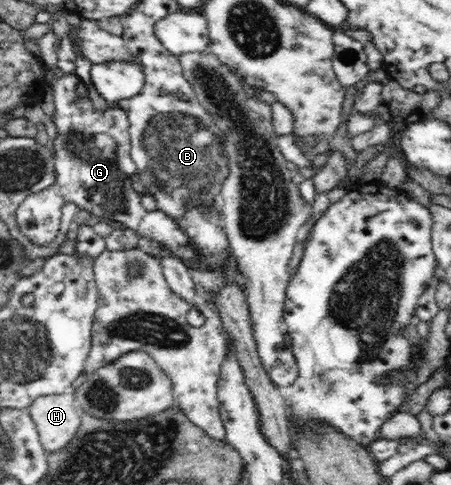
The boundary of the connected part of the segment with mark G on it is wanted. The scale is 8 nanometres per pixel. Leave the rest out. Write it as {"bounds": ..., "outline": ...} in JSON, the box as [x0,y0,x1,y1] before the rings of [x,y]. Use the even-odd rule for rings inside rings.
{"bounds":[16,73,195,258],"outline":[[[59,73],[49,85],[53,95],[51,122],[57,129],[57,138],[51,141],[49,148],[54,154],[58,181],[23,200],[16,213],[19,230],[38,245],[53,243],[60,229],[63,205],[74,203],[89,211],[95,220],[119,221],[137,231],[140,237],[155,239],[175,257],[190,258],[195,252],[187,246],[189,240],[171,216],[159,209],[147,211],[141,204],[141,194],[133,186],[136,164],[130,156],[132,140],[127,114],[114,106],[107,112],[98,111],[88,94],[90,84],[74,73]]]}

